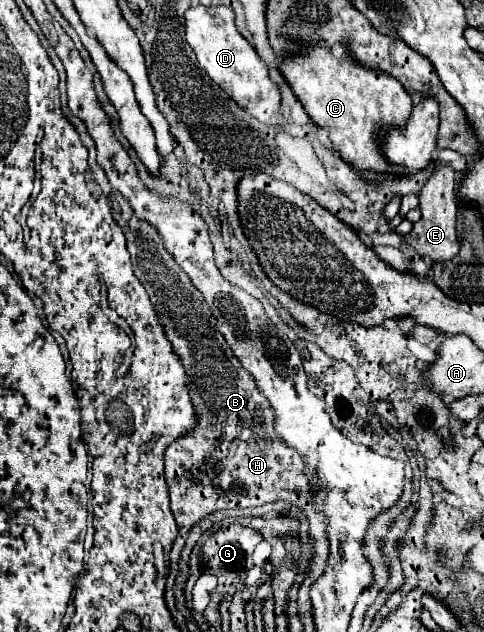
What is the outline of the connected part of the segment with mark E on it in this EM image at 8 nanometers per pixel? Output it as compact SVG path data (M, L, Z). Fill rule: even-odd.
M438 163L434 173L426 179L420 189L420 209L422 219L414 223L414 229L404 235L404 243L408 243L418 255L428 257L432 263L440 259L450 259L458 253L456 241L456 171L450 165Z

